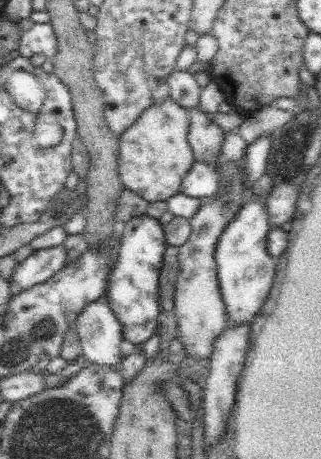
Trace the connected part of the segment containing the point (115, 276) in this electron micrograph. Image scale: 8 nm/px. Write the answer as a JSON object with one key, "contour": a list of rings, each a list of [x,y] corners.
{"contour":[[[147,214],[130,218],[120,227],[120,246],[104,296],[118,317],[123,338],[138,345],[146,342],[158,326],[159,285],[162,282],[161,267],[167,241],[163,225]]]}

